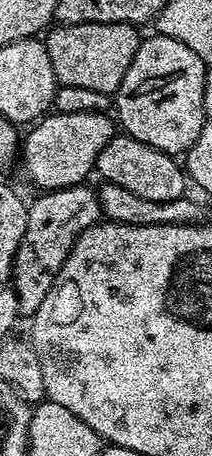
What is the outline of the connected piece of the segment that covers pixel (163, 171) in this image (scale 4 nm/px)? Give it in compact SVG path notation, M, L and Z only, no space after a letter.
M116 134L100 150L96 172L105 183L124 186L124 190L132 190L132 194L140 194L140 198L149 198L151 202L172 202L187 195L188 176L175 157L125 134Z

